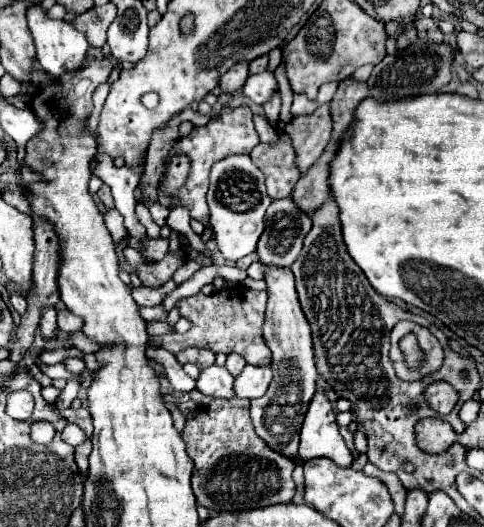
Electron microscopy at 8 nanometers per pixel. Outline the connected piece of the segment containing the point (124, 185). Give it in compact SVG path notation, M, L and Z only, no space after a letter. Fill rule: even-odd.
M95 154L93 164L91 164L91 174L101 178L111 188L111 194L115 198L115 208L125 218L125 228L131 234L131 244L135 248L141 248L139 240L145 236L145 228L137 220L137 214L135 214L135 204L137 202L135 202L135 196L133 196L143 172L145 172L145 160L139 166L127 166L125 164L121 168L117 168L113 164L111 156Z

